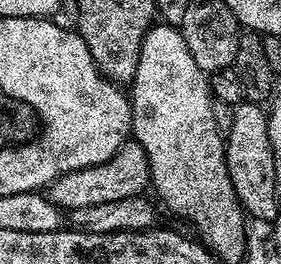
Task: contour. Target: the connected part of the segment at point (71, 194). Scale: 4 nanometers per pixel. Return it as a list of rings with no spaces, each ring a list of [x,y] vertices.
[[[129,139],[112,157],[105,159],[105,163],[61,175],[52,185],[47,186],[45,196],[61,211],[70,211],[96,206],[97,203],[113,203],[117,199],[138,197],[144,192],[143,188],[151,184],[151,168],[145,151],[139,141]]]

